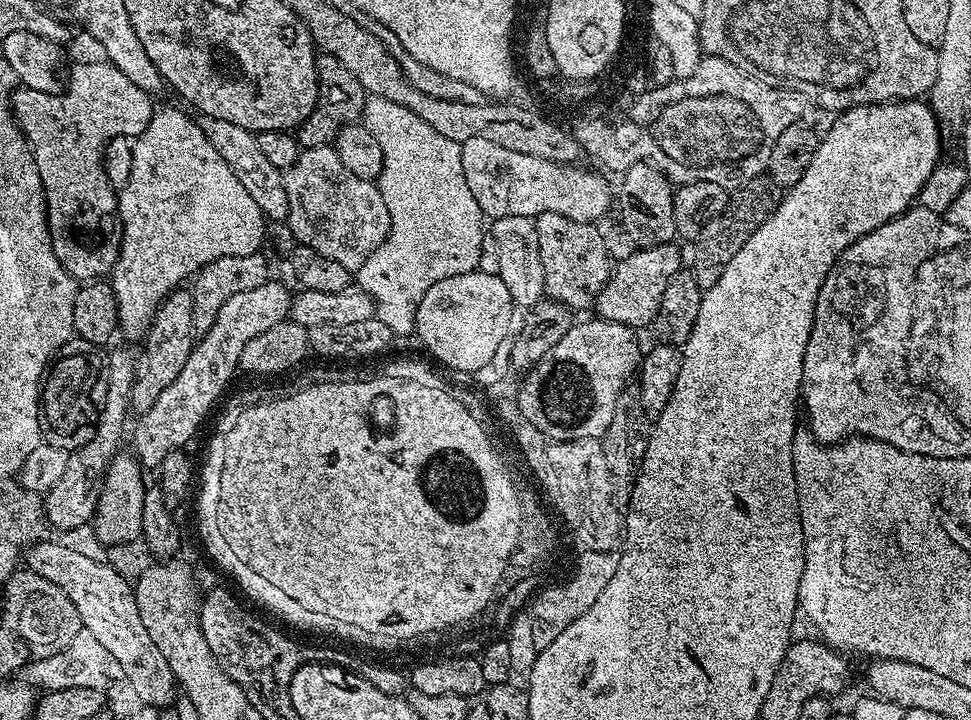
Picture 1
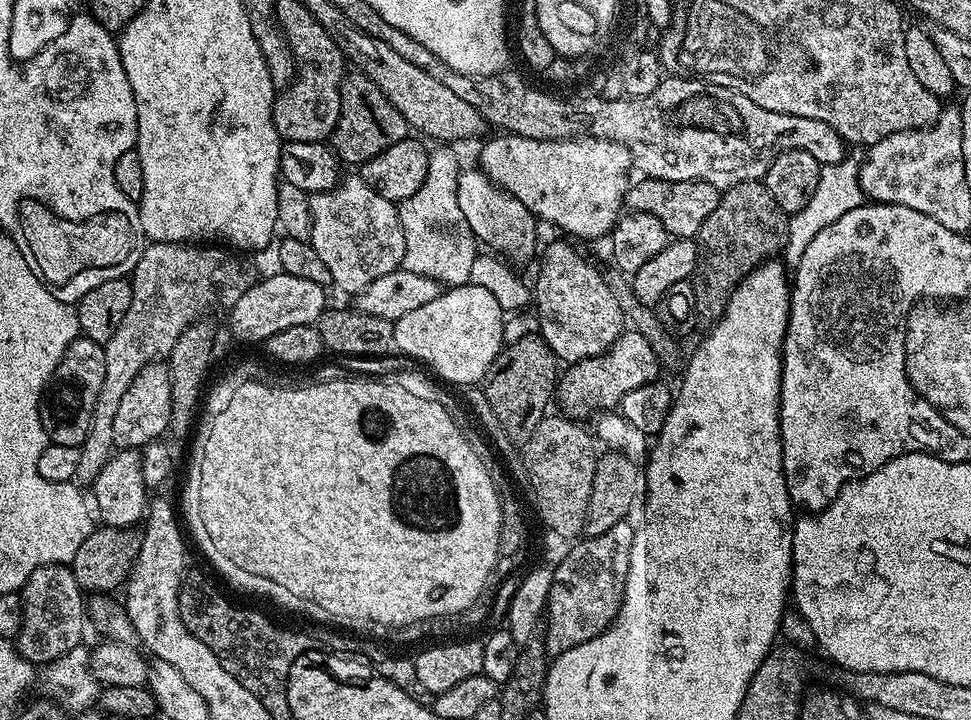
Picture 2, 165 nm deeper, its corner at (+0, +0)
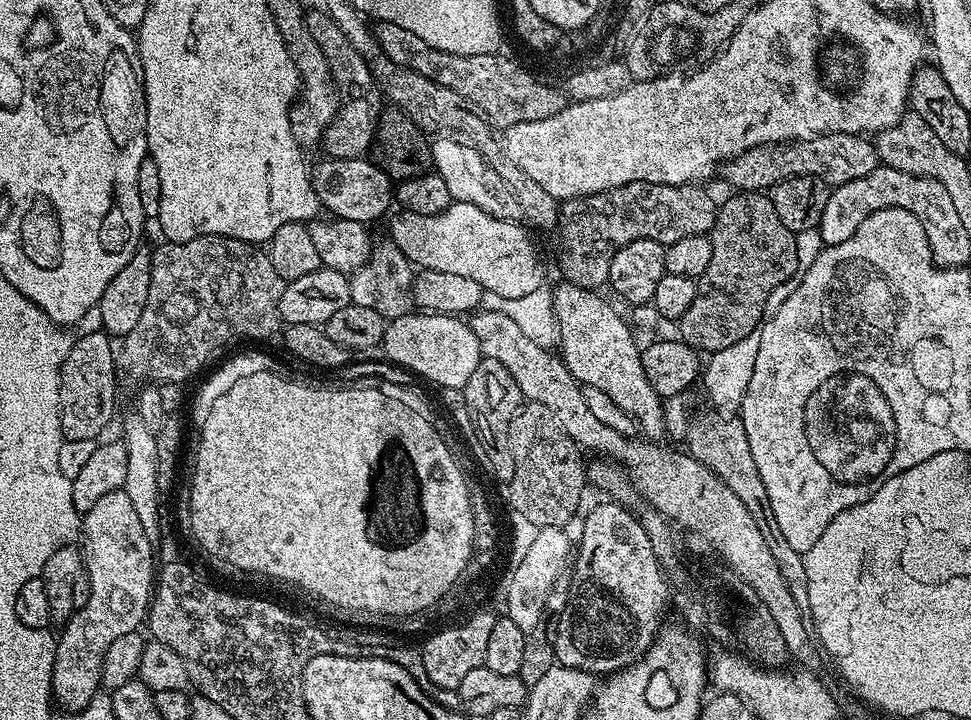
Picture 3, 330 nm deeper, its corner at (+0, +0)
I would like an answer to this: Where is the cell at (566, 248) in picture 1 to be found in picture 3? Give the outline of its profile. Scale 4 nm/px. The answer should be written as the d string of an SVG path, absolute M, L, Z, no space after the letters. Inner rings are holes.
M567 282L555 285L552 296L559 330L558 355L577 384L602 390L613 402L622 406L626 414L632 416L639 431L649 441L663 441L666 436L664 404L654 386L650 386L650 378L646 378L640 357L641 345L636 345L629 321L625 317L624 321L600 294L599 291Z

